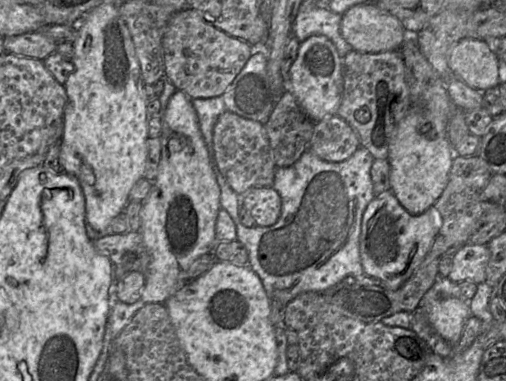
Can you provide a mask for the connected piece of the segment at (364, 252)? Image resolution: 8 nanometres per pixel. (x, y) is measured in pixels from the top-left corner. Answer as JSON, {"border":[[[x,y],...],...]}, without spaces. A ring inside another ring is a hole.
{"border":[[[389,190],[368,204],[362,218],[360,257],[364,274],[388,289],[400,288],[429,252],[442,226],[442,216],[435,206],[419,215],[409,213]]]}

